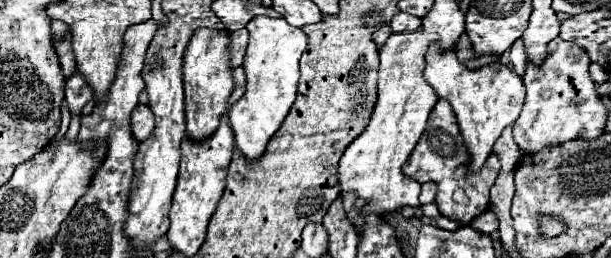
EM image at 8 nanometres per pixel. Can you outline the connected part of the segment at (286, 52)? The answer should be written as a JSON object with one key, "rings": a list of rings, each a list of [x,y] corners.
{"rings":[[[257,16],[247,24],[249,46],[243,60],[243,70],[247,76],[247,88],[241,100],[237,100],[229,110],[227,118],[235,134],[237,150],[245,156],[249,164],[255,164],[269,142],[269,138],[283,124],[291,104],[297,96],[299,80],[299,58],[307,46],[303,30],[289,26],[283,18]]]}

